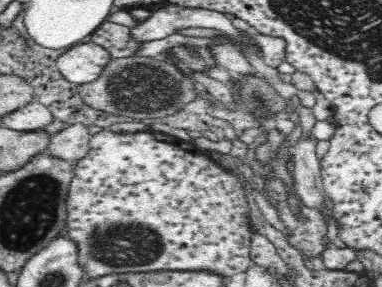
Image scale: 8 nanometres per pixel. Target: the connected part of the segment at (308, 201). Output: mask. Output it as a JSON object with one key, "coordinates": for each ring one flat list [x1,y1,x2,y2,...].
{"coordinates":[[315,138,297,141,292,153,292,170,295,192,303,206,320,211,328,198,322,182,321,164,315,154,315,143]]}

